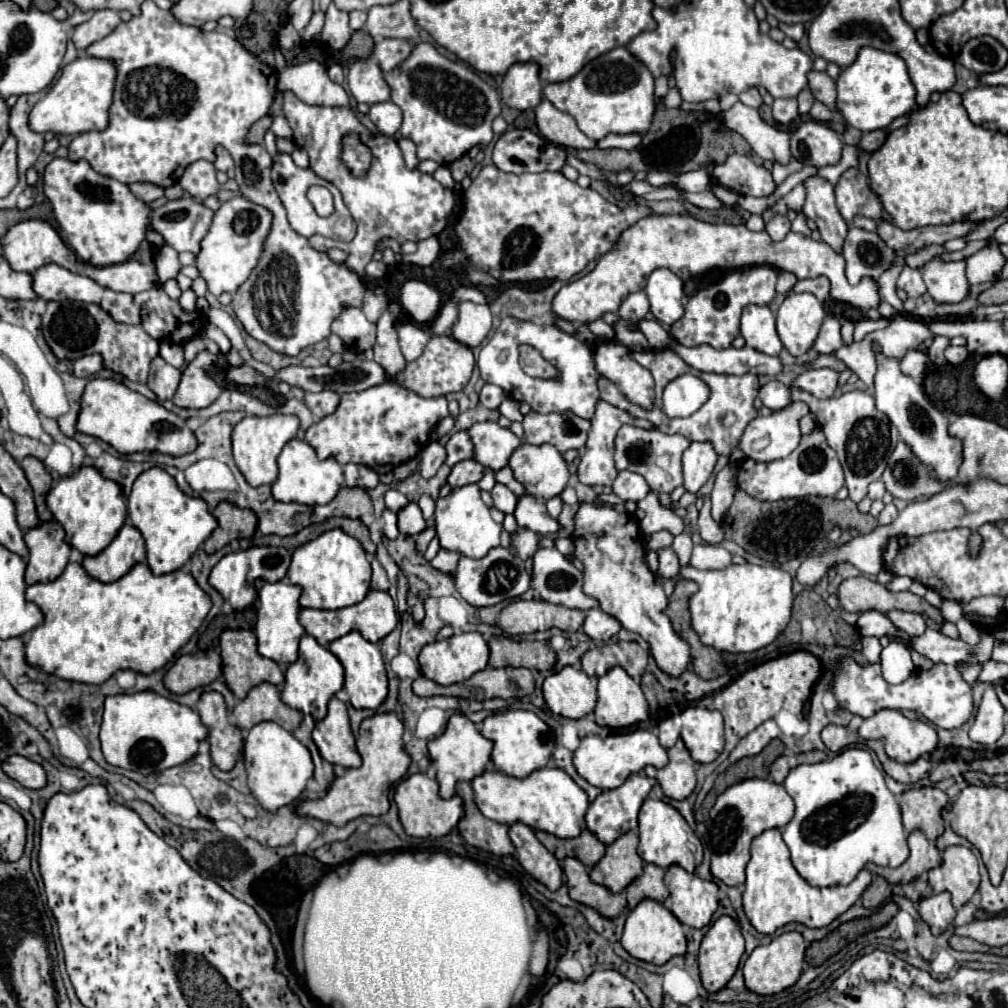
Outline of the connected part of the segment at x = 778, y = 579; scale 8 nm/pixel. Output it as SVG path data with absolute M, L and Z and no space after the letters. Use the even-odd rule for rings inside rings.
M745 563L721 571L701 571L689 565L681 569L681 575L699 585L699 591L689 599L691 625L701 641L717 651L751 653L763 649L775 641L791 619L793 577L779 567Z

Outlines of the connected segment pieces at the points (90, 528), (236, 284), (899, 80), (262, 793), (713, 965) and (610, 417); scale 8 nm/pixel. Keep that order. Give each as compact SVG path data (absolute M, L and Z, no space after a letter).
M79 467L71 475L57 481L55 487L47 493L47 507L51 509L53 517L65 529L65 541L79 549L83 555L97 555L101 553L123 527L127 517L125 495L119 483L101 475L95 467Z
M233 197L215 211L211 229L201 241L201 251L197 255L197 269L207 281L209 293L215 297L225 291L233 293L247 281L247 275L257 267L259 255L263 253L263 243L271 231L271 219L271 211L243 197Z
M863 47L851 67L845 67L837 79L837 109L845 121L859 131L887 129L897 117L915 107L915 87L909 79L907 65L899 55L873 47Z
M265 721L255 725L245 737L245 769L247 769L247 785L251 795L259 801L259 805L271 813L279 807L293 803L305 789L307 781L313 777L313 761L309 749L299 743L293 733L285 731L273 721Z
M729 915L719 917L705 933L699 949L701 981L707 993L717 993L729 983L737 971L743 951L745 939L741 935L739 923Z
M599 401L597 403L597 409L595 409L595 415L591 419L591 431L589 431L589 439L587 439L587 447L585 447L585 455L579 463L579 481L585 483L585 485L611 485L617 477L617 469L615 469L615 435L619 431L621 425L635 425L635 427L643 427L643 429L653 429L651 423L647 423L645 419L633 419L629 413L605 403L605 401Z

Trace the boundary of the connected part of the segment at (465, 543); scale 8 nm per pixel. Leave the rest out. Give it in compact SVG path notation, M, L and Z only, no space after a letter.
M477 483L457 487L447 497L441 497L437 501L435 529L437 529L437 537L439 537L443 549L457 551L471 559L483 559L493 547L509 547L511 545L511 537L503 529L503 525L499 525L491 519L489 507L483 503Z

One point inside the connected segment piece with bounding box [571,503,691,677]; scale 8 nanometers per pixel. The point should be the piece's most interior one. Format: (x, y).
(610, 545)

